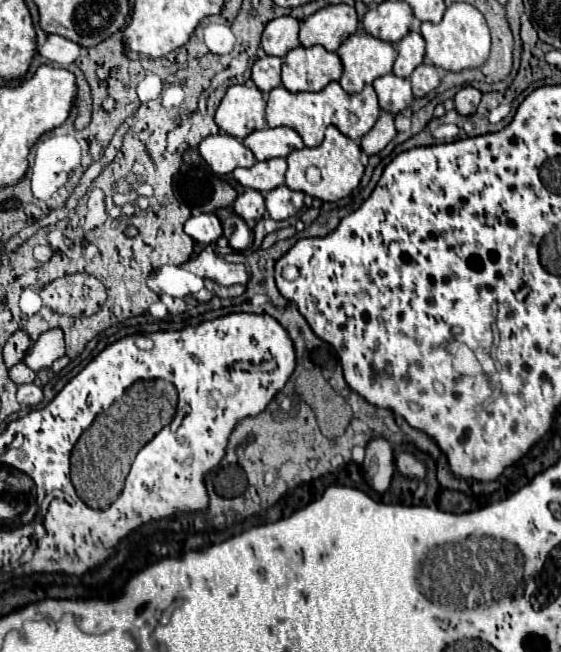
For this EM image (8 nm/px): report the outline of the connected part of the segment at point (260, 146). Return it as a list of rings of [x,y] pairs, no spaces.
[[[288,126],[254,130],[242,142],[254,152],[256,160],[270,160],[276,156],[286,158],[292,150],[298,150],[304,146],[300,134]]]

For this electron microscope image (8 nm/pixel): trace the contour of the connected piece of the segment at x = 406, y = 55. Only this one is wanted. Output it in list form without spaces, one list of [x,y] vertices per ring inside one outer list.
[[[410,30],[398,44],[398,58],[394,62],[394,74],[408,78],[412,70],[424,62],[424,48],[426,42],[422,42],[422,34],[418,30]]]

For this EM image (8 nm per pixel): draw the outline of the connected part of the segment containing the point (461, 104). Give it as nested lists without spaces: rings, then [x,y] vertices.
[[[464,86],[464,88],[460,88],[460,90],[456,92],[456,96],[454,96],[454,104],[456,104],[458,114],[470,116],[470,114],[476,110],[480,98],[482,98],[482,92],[480,92],[478,88],[474,88],[474,86]]]

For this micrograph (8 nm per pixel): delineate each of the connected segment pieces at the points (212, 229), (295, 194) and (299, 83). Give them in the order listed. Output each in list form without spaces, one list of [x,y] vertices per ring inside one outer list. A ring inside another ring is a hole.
[[[196,212],[186,220],[184,232],[192,236],[198,244],[212,244],[222,236],[222,224],[216,214]]]
[[[286,184],[278,186],[278,190],[270,190],[264,194],[268,216],[274,220],[286,220],[294,216],[304,206],[304,196],[300,190],[290,190]]]
[[[298,46],[282,58],[282,84],[290,92],[316,92],[328,82],[340,80],[342,62],[324,46]]]

